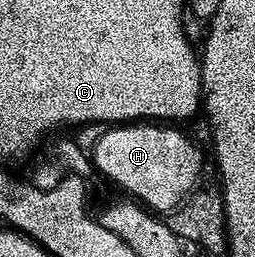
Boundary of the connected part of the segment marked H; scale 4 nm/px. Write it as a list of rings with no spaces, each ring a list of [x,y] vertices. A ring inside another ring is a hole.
[[[129,123],[124,130],[106,135],[98,145],[98,165],[110,171],[111,184],[128,191],[156,213],[169,213],[185,202],[198,186],[202,151],[182,131],[162,123]]]

